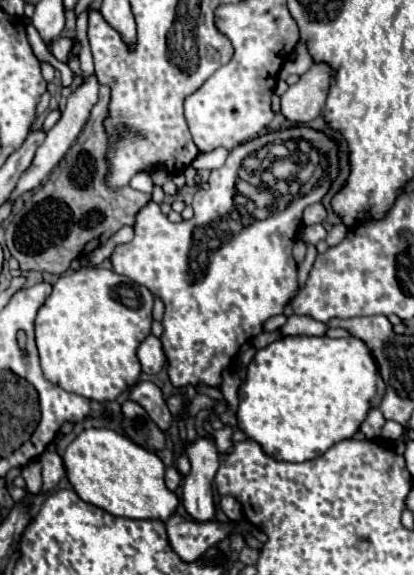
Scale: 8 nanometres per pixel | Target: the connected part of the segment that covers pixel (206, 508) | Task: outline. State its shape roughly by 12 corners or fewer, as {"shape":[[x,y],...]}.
{"shape":[[212,440],[186,444],[192,470],[182,504],[196,522],[214,516],[212,482],[220,468]]}

